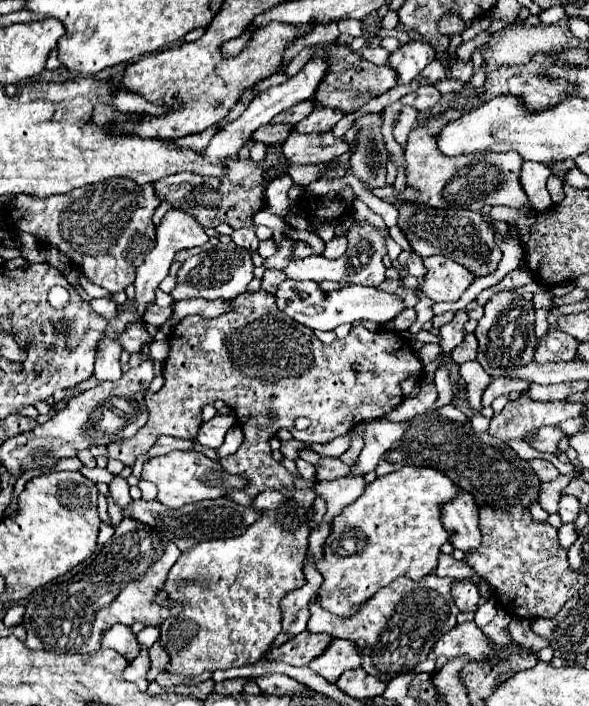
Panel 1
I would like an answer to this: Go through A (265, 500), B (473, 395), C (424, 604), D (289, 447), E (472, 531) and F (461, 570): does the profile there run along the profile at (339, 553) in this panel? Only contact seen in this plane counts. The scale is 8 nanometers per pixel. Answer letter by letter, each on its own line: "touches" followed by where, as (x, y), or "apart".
A: apart
B: apart
C: touches (369, 597)
D: apart
E: touches (442, 519)
F: touches (437, 562)

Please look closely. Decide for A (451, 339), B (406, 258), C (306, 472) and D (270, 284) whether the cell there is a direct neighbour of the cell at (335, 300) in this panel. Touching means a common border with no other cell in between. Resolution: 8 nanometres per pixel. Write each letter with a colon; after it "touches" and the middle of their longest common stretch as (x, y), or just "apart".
A: apart
B: apart
C: apart
D: touches (279, 284)

